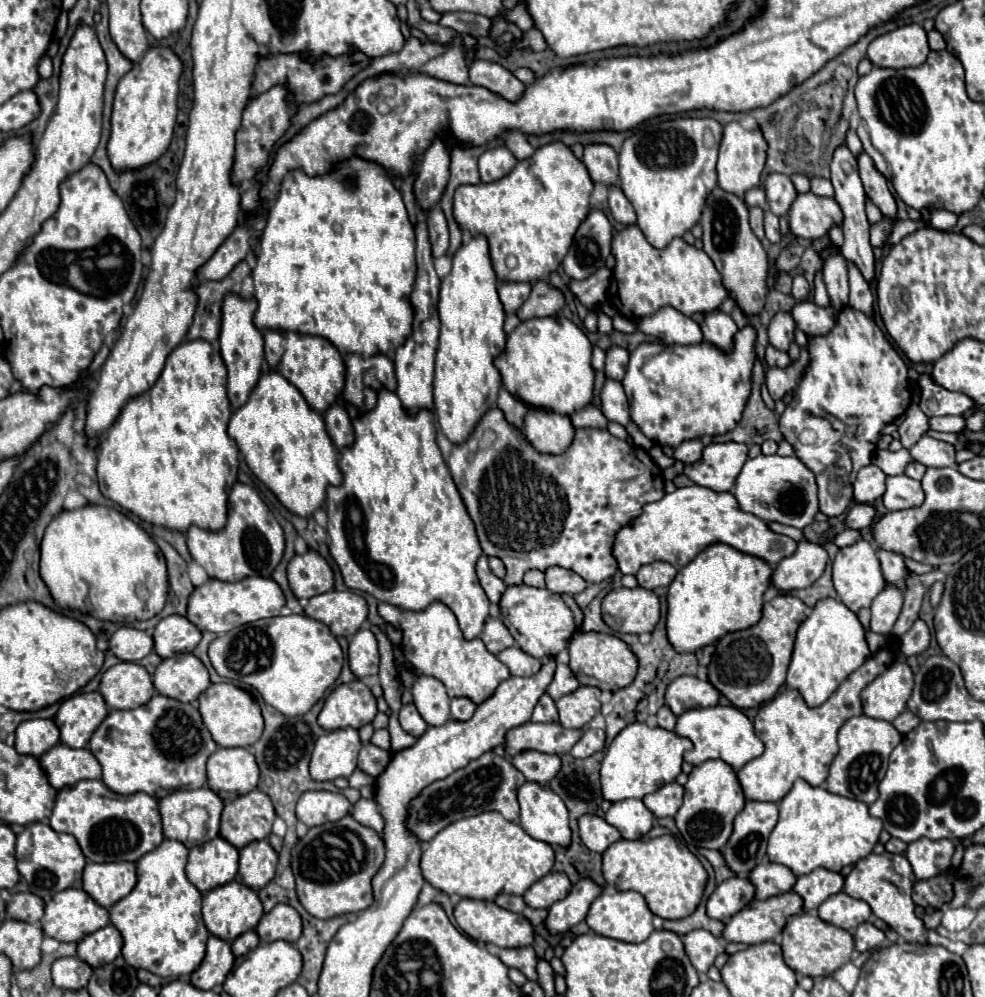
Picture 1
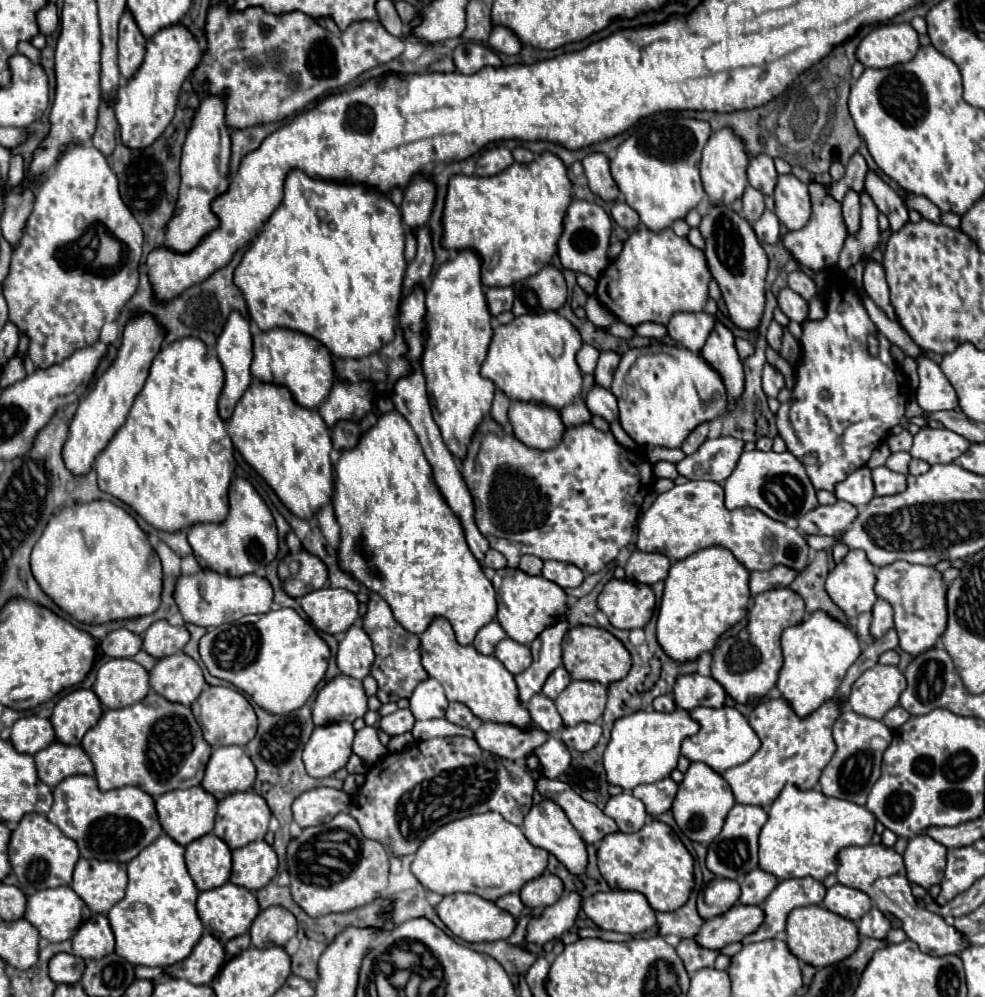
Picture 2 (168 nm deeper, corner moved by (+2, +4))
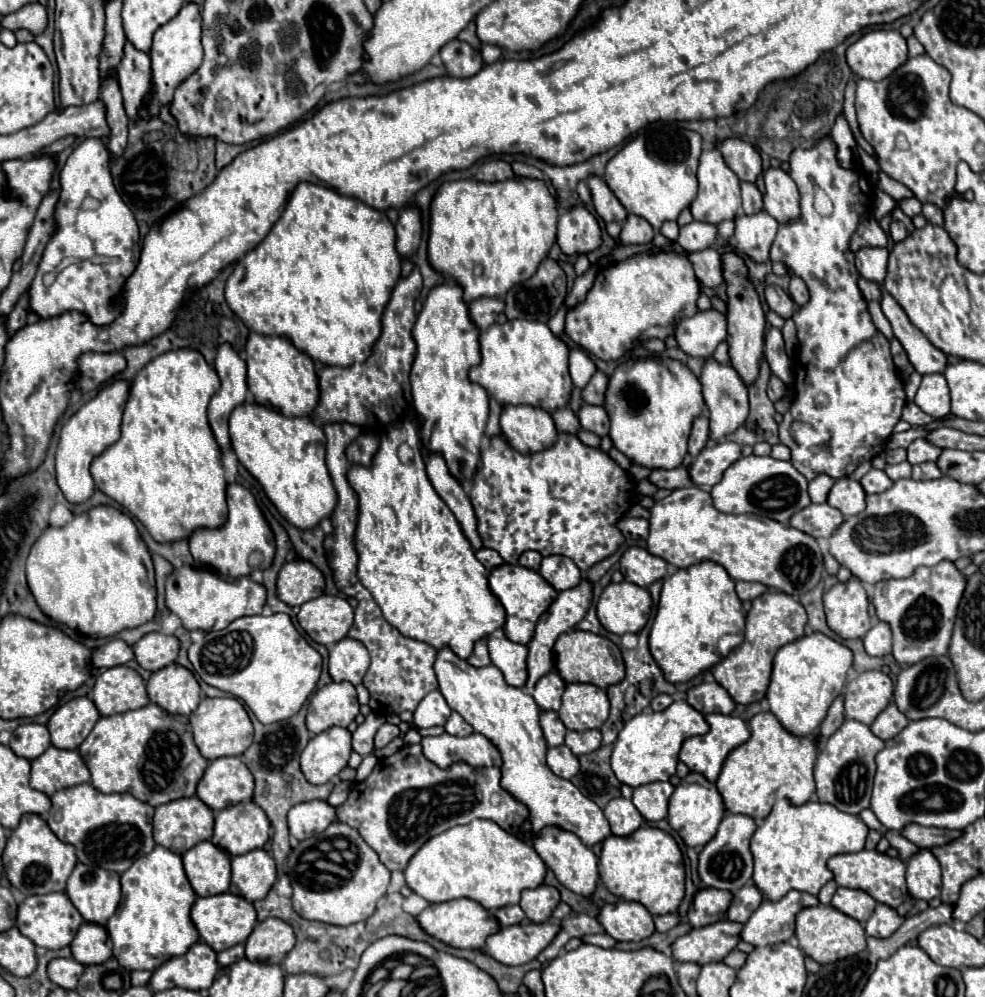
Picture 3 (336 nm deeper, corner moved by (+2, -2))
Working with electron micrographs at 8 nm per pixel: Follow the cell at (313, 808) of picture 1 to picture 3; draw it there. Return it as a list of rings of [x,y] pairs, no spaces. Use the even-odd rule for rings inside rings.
[[[310,800],[296,804],[288,812],[288,828],[296,840],[306,840],[306,836],[314,836],[324,832],[336,820],[336,808],[326,800]]]

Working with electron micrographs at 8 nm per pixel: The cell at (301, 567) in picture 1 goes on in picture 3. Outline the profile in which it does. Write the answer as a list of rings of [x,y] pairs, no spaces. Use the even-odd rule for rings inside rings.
[[[292,560],[278,572],[278,598],[290,606],[300,606],[322,596],[324,576],[308,560]]]

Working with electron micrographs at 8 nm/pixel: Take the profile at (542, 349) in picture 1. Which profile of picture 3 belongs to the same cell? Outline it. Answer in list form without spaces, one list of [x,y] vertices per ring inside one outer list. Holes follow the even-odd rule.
[[[508,320],[506,324],[492,324],[488,330],[480,334],[480,352],[482,362],[470,370],[470,380],[486,388],[490,396],[494,396],[502,406],[506,404],[528,404],[548,412],[558,408],[566,408],[572,394],[572,380],[568,372],[568,346],[552,334],[548,324],[536,320]]]

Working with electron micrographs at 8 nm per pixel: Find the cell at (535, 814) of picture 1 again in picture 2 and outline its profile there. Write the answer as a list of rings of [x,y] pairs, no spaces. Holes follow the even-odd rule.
[[[544,800],[538,806],[532,806],[532,810],[524,816],[524,836],[528,838],[528,842],[536,848],[542,848],[550,854],[554,854],[558,858],[558,862],[562,862],[566,866],[566,870],[570,874],[584,874],[586,864],[588,864],[588,852],[586,852],[586,844],[580,838],[580,834],[576,832],[576,828],[570,824],[570,820],[566,818],[564,810],[554,804],[552,800]]]

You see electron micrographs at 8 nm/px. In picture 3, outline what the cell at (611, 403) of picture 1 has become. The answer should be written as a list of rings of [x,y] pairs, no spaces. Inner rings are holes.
[[[582,404],[578,412],[582,430],[590,430],[598,436],[606,436],[610,430],[610,418],[604,410],[604,406],[592,406],[592,404]]]

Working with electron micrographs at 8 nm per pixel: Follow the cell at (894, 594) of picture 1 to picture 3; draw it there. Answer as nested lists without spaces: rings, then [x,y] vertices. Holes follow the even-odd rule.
[[[876,622],[866,634],[864,634],[864,648],[870,656],[884,656],[892,652],[892,630],[886,622]]]

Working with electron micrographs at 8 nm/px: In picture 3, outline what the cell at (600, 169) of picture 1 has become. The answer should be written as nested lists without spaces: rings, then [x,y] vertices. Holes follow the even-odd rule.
[[[590,174],[588,188],[592,192],[592,202],[598,212],[598,216],[604,222],[622,222],[626,218],[626,210],[622,208],[620,200],[610,192],[608,184],[602,180],[602,176]]]

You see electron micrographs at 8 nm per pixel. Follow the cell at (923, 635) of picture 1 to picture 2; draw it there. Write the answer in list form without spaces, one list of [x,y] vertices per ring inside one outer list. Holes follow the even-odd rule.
[[[894,562],[890,566],[876,570],[874,592],[878,598],[886,600],[894,610],[894,628],[898,632],[898,646],[916,656],[930,650],[946,630],[948,608],[946,608],[946,582],[942,572],[934,566]]]

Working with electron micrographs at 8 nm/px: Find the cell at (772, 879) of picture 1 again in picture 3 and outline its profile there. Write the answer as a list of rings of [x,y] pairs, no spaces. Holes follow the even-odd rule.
[[[746,884],[734,894],[734,900],[730,904],[730,912],[726,914],[726,918],[744,924],[752,916],[752,912],[760,906],[762,900],[764,900],[762,892],[754,884]]]

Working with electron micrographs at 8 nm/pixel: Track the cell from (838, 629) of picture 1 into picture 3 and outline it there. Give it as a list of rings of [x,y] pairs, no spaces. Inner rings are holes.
[[[812,632],[788,642],[776,652],[774,658],[772,682],[766,694],[770,712],[794,736],[814,734],[824,720],[832,700],[844,692],[852,660],[854,654],[848,646],[828,638],[822,632]]]

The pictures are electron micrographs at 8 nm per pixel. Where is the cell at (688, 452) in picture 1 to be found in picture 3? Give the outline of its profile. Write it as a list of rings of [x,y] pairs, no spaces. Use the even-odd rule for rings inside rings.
[[[702,414],[694,420],[694,426],[692,426],[692,434],[690,434],[690,440],[688,440],[688,454],[694,458],[708,442],[708,436],[710,436],[710,422],[708,422],[708,416]]]

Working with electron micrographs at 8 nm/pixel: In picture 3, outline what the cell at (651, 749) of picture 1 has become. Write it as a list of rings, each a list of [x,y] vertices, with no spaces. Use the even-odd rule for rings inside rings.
[[[684,700],[674,702],[670,708],[662,712],[638,714],[624,724],[624,728],[620,730],[614,742],[614,750],[610,758],[612,772],[622,784],[628,784],[632,788],[638,788],[650,782],[664,782],[672,774],[676,774],[678,752],[682,742],[690,736],[700,736],[706,732],[708,732],[708,724],[704,716],[698,710],[690,708]]]

